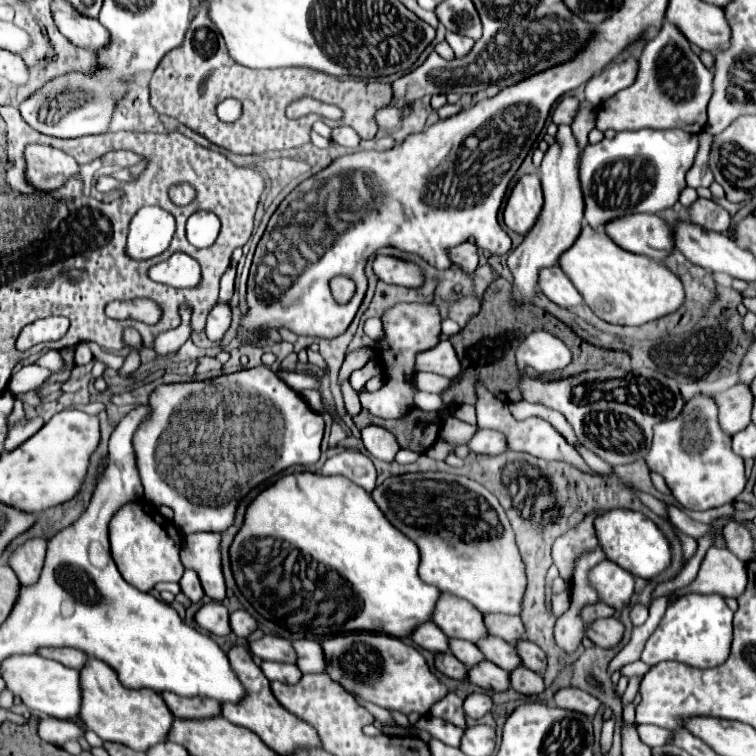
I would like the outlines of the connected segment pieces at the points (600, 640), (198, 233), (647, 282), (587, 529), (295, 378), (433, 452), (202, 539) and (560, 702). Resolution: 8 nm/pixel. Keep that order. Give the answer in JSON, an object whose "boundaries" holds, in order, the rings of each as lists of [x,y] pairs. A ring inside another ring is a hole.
{"boundaries":[[[[614,616],[600,618],[600,620],[594,620],[590,626],[584,626],[584,634],[596,646],[602,646],[602,648],[610,648],[610,646],[618,644],[622,638],[622,632],[624,632],[624,626]]],[[[204,210],[192,214],[186,224],[188,242],[196,248],[212,246],[218,236],[218,230],[220,230],[220,220],[212,212],[204,212]]],[[[584,224],[572,248],[560,256],[558,266],[566,276],[570,276],[592,312],[610,324],[642,326],[676,312],[684,302],[682,282],[666,266],[652,258],[622,250],[604,230],[592,230],[588,224]]],[[[588,514],[586,520],[582,524],[578,524],[576,528],[568,530],[566,534],[562,534],[552,548],[552,556],[554,556],[554,564],[560,570],[560,578],[564,580],[572,580],[574,574],[574,566],[576,560],[586,554],[592,552],[598,546],[598,538],[594,534],[594,520],[596,514]]],[[[280,370],[278,372],[278,378],[284,380],[296,392],[302,392],[302,390],[318,390],[318,380],[314,376],[302,374],[302,372],[284,372],[284,370]]],[[[437,440],[424,454],[435,460],[445,460],[451,451],[453,451],[452,446],[448,446],[443,440]]],[[[198,532],[186,536],[180,558],[184,568],[190,568],[200,576],[206,596],[218,602],[226,598],[226,586],[220,568],[220,534]]],[[[562,688],[554,694],[554,704],[556,706],[562,706],[562,708],[568,708],[568,710],[576,710],[576,712],[582,712],[582,714],[588,714],[588,716],[594,716],[596,710],[600,708],[600,700],[584,690],[578,690],[578,688]]]]}

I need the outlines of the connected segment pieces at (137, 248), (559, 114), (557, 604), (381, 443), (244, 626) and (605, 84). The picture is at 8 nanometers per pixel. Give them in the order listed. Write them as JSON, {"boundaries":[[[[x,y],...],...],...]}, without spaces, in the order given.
{"boundaries":[[[[144,206],[130,222],[126,252],[136,260],[158,256],[170,246],[174,232],[176,220],[170,212],[158,206]]],[[[564,96],[564,98],[560,100],[560,104],[556,106],[554,114],[552,114],[552,122],[554,122],[556,126],[560,126],[560,124],[572,124],[578,104],[580,104],[580,102],[578,102],[576,98]]],[[[567,583],[567,588],[560,594],[554,594],[551,597],[551,611],[556,618],[564,614],[571,602],[571,584]]],[[[372,424],[362,428],[362,442],[370,454],[374,454],[376,458],[380,458],[384,462],[392,462],[396,452],[400,450],[392,432],[388,432],[386,428],[380,428],[380,426],[372,426]]],[[[236,610],[230,614],[230,626],[232,626],[232,632],[240,638],[248,638],[256,628],[256,620],[246,612],[246,610]]],[[[632,56],[632,60],[622,60],[620,64],[610,64],[586,84],[584,90],[586,100],[598,106],[604,100],[608,100],[608,96],[614,96],[616,92],[632,84],[634,78],[636,78],[636,56]]]]}

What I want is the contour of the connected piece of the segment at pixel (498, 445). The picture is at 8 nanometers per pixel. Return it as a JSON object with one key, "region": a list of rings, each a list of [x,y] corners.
{"region":[[[480,428],[474,438],[468,442],[472,452],[478,454],[502,454],[508,450],[508,440],[504,440],[502,432],[496,430],[488,430],[488,428]]]}

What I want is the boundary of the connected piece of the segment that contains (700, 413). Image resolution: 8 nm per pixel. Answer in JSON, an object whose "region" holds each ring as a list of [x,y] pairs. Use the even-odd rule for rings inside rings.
{"region":[[[696,394],[686,400],[680,416],[656,424],[646,464],[664,476],[672,496],[686,510],[710,510],[736,500],[746,486],[744,462],[732,452],[730,440],[732,438],[720,428],[718,408],[712,396]],[[684,426],[688,426],[688,434]]]}

